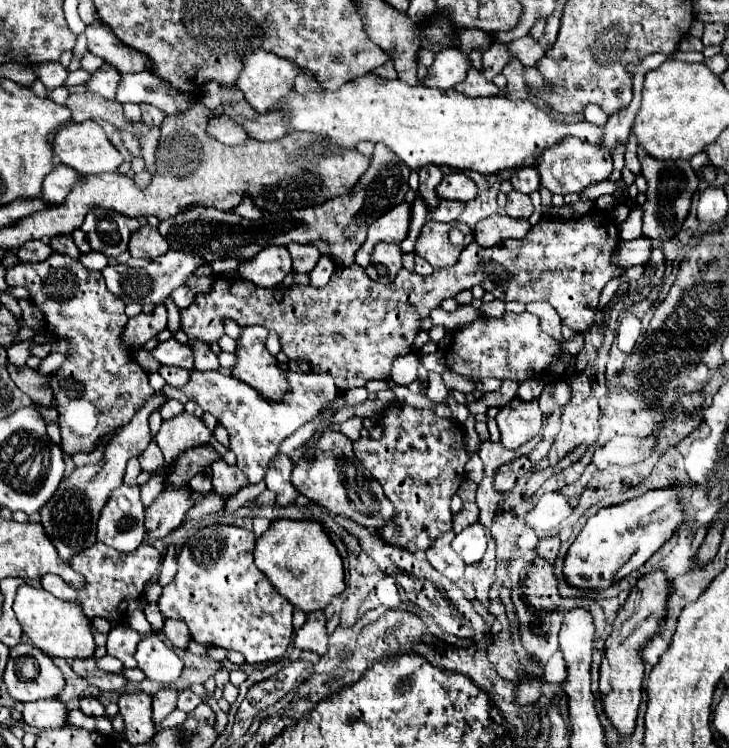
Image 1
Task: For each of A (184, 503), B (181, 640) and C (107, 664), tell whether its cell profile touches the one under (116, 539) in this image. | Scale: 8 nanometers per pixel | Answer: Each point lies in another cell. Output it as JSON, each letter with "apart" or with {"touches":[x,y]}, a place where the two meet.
{"A":{"touches":[143,526]},"B":"apart","C":"apart"}

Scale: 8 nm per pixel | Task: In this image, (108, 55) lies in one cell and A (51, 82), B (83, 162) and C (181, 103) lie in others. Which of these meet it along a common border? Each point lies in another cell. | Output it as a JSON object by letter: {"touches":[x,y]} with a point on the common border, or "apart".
{"A":"apart","B":"apart","C":{"touches":[135,72]}}

